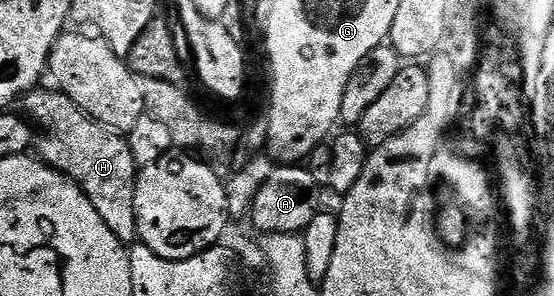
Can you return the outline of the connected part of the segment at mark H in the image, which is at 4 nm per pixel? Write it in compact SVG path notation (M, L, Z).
M54 87L42 88L35 88L24 98L29 120L41 132L42 129L46 132L40 137L41 160L61 169L77 181L90 196L90 201L102 212L102 218L113 233L124 243L129 242L129 237L133 238L136 233L134 200L140 172L138 160L130 150L129 140L121 132L89 117L67 93Z

